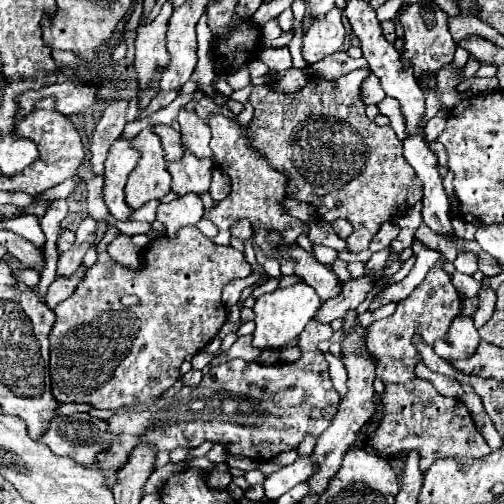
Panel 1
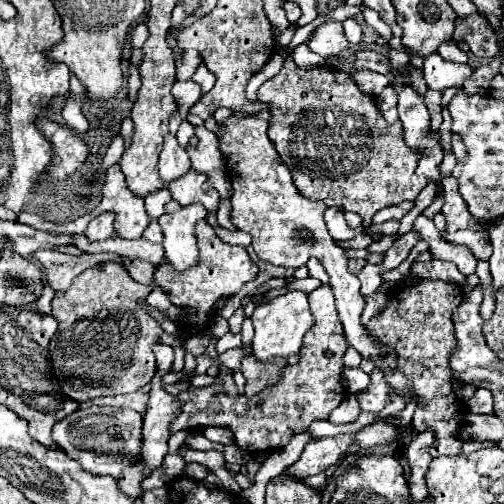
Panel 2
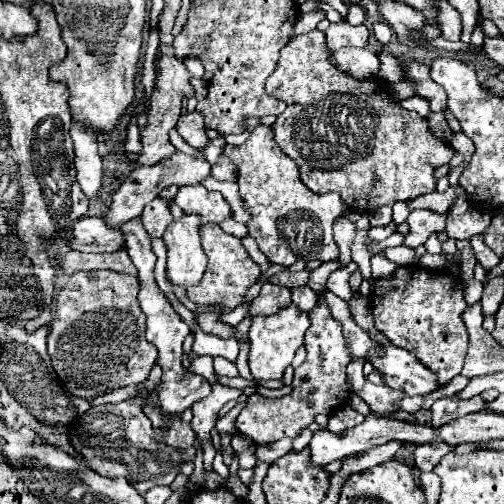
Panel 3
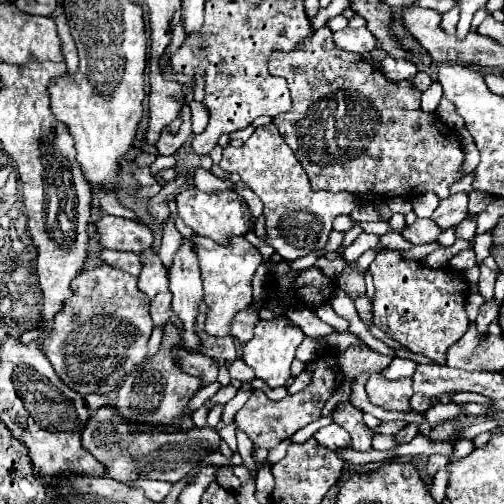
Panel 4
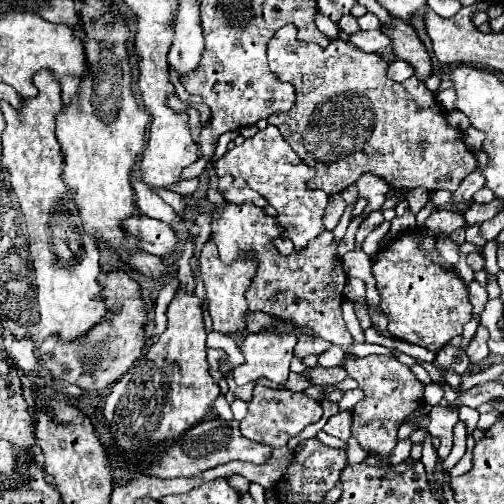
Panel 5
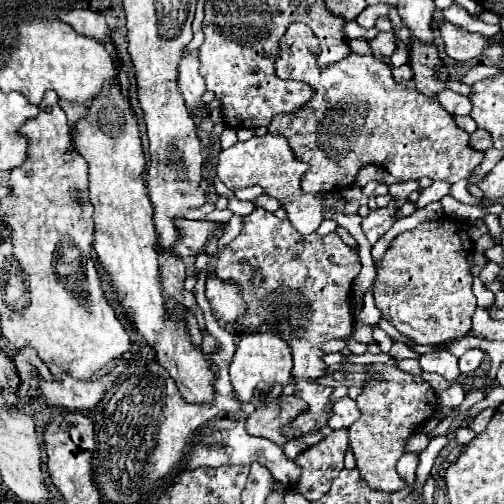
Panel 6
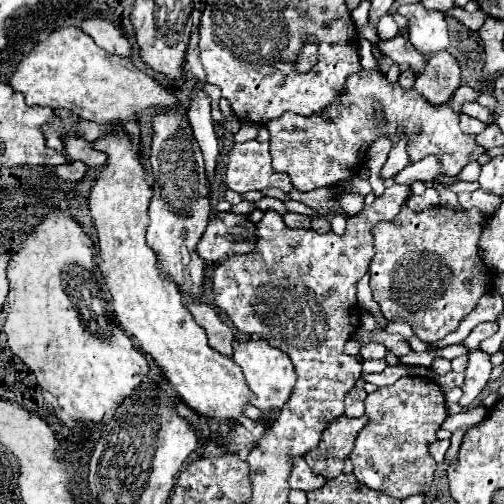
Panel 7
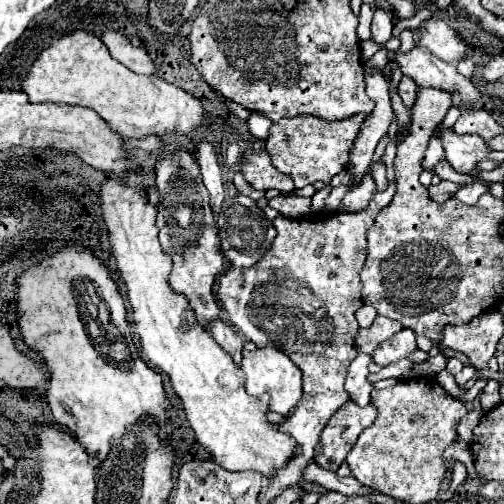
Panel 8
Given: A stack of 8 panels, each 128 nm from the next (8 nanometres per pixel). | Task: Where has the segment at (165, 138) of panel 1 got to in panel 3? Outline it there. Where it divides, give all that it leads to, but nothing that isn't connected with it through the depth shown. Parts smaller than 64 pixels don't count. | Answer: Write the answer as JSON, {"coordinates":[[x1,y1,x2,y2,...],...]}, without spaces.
{"coordinates":[[174,152,172,156,160,160,156,166,146,166,146,168,136,168,128,174,128,178,122,182,122,186,114,192,112,196,112,204,110,210,104,216,104,222,108,224,108,228,118,228,120,224,124,224,124,220,136,218,142,214,144,206,154,200,158,196,160,190,176,184,176,186,184,186,184,184,198,184,202,182,202,178,206,178,210,174,210,164,204,158,194,158,188,156,184,152]]}

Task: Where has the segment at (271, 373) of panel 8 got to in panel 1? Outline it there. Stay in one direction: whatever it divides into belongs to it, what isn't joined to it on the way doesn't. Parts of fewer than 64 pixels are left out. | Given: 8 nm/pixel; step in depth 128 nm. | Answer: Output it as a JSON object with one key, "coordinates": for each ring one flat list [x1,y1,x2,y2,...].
{"coordinates":[[298,282,288,288,278,288,270,294,264,294,256,298,254,304,254,314,256,314,256,330,254,330,254,340,252,344,256,348,280,348,288,340,296,338,304,326,312,320,316,310,322,306,322,300,318,298,316,290,304,282]]}

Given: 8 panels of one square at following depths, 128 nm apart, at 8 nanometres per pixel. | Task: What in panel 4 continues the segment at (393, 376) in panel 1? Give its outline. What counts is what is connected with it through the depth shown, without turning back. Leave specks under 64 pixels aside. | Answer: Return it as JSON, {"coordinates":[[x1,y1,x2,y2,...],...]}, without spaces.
{"coordinates":[[398,250,376,254,368,270,376,286,372,300,374,324,410,352,446,364,448,348,464,336,470,324,464,310,470,284,450,270,432,270,420,262,404,260]]}

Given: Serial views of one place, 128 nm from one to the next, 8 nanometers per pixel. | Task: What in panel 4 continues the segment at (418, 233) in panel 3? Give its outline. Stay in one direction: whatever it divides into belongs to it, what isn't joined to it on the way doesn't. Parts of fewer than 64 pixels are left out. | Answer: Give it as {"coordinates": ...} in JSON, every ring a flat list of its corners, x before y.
{"coordinates":[[454,194,446,200,440,200,440,206,434,210,432,220,438,224,438,228,448,230,458,226,468,214,468,194]]}

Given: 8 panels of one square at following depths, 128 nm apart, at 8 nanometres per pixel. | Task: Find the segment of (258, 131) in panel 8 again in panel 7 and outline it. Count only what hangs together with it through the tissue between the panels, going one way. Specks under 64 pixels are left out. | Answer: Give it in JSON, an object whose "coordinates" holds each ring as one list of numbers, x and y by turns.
{"coordinates":[[242,124,240,132,234,134,234,142,252,140,252,138,256,138,256,134,258,134,258,126,254,126,254,124]]}

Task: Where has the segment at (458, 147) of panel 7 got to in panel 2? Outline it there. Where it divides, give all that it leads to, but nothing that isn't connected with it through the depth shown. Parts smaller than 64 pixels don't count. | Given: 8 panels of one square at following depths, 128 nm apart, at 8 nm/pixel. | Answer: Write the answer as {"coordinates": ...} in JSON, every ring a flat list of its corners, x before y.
{"coordinates":[[288,56,282,70,258,88,258,100,270,106,268,138,272,140,282,162,290,168,298,192,304,198,322,200,326,206,336,206,342,212,360,214,364,230,372,226,372,216,378,210,396,206,404,200,414,202,428,184,424,176,416,176,414,172,420,156,416,156,416,152,408,150,404,144,400,122,388,124,382,118,382,112,376,108,376,100,360,92,356,80,342,70,326,66,300,70,292,62,292,56]]}

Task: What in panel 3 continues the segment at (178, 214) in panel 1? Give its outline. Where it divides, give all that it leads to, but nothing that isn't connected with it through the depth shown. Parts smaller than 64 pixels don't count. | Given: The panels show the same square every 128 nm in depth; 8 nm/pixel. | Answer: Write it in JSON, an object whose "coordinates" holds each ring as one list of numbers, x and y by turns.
{"coordinates":[[184,214,172,220,162,236,168,250,166,274,180,288,200,284,206,268,206,254,200,244,200,216]]}

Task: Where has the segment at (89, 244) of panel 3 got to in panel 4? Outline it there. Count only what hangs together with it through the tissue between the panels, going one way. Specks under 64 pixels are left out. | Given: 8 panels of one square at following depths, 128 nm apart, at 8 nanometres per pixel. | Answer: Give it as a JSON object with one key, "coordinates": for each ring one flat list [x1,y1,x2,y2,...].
{"coordinates":[[102,216,96,222,96,240,102,248,128,250,138,254,152,246,154,234,144,224,116,216]]}

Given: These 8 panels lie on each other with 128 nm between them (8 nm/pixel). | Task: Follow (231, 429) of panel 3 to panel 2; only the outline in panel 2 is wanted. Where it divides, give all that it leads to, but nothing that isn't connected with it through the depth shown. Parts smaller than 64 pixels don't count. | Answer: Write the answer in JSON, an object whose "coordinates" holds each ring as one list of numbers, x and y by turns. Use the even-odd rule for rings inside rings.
{"coordinates":[[248,356,240,370,246,380,244,395,247,399,261,392,265,387,272,386,280,380,280,372,288,366,286,358,272,358,268,362,262,362,254,356],[207,427,204,429,203,434,208,440,223,445,232,444,234,442,233,434,228,428]]}

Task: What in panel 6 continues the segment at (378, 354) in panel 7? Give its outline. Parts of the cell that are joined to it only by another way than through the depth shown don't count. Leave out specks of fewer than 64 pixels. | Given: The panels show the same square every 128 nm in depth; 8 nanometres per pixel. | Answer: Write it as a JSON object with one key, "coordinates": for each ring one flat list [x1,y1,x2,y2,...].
{"coordinates":[[256,208,252,214,242,216,242,230,240,234,222,248,216,260,216,274,222,280,234,280,236,284,242,286,244,290,244,302,248,304,244,320,240,320,240,326,248,326,258,330,266,322,278,322,278,334,290,344,292,356,294,356,294,368,292,368,292,378,294,384,298,386,296,396,308,402,308,410,300,414,292,426,298,428,302,434,310,434,326,426,328,416,332,416,332,404,330,404,330,394,332,388,316,386,314,380,324,376,324,362,322,362,322,344,332,338,348,341,348,350,356,355,367,352,367,345,359,343,352,338,354,320,350,312,350,290,352,290,352,280,360,272,362,264,358,262,356,252,352,252,336,232,330,232,326,236,308,234,300,236,288,220,276,218,272,212,264,208]]}

